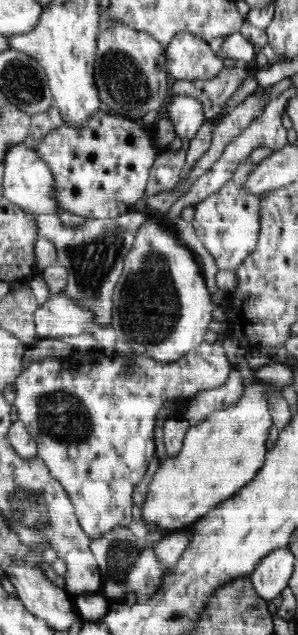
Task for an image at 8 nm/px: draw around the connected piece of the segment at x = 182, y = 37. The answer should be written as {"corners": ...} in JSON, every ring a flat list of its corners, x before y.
{"corners":[[186,31,179,32,165,50,171,81,212,80,224,68,221,56,203,38]]}

